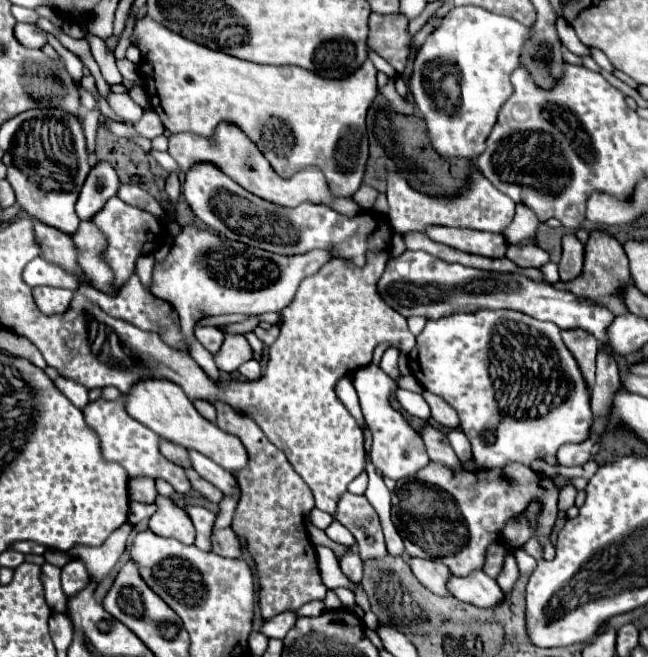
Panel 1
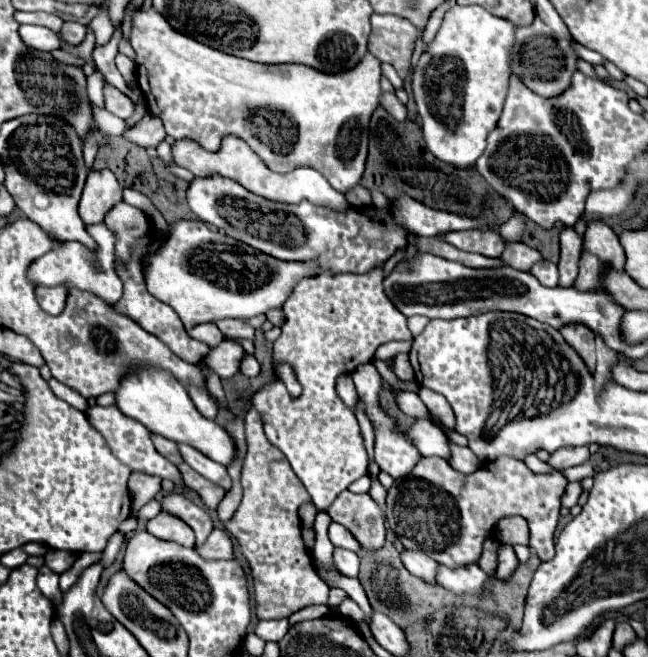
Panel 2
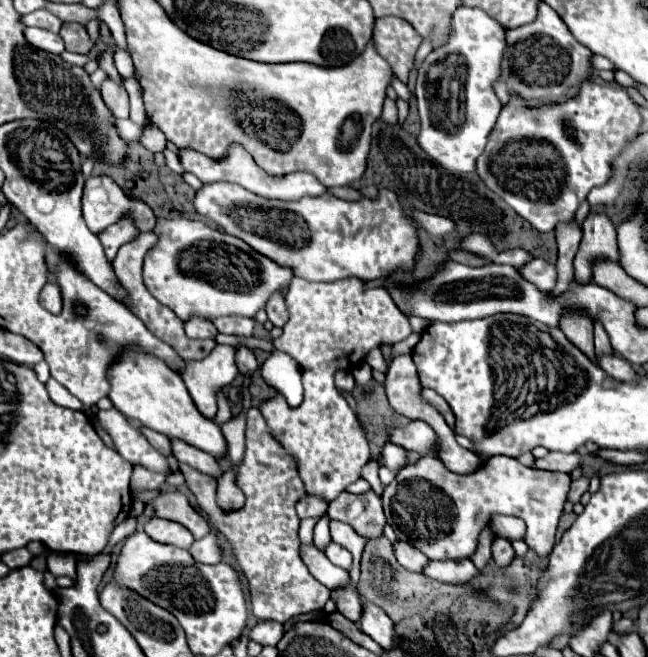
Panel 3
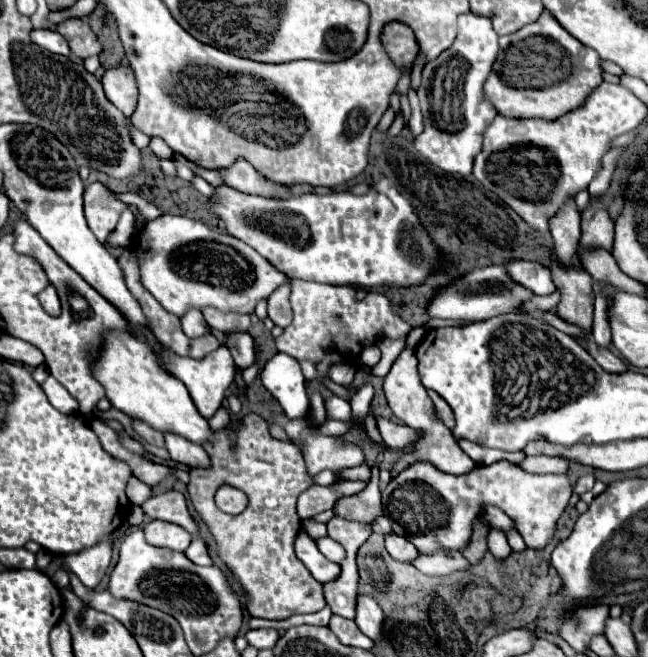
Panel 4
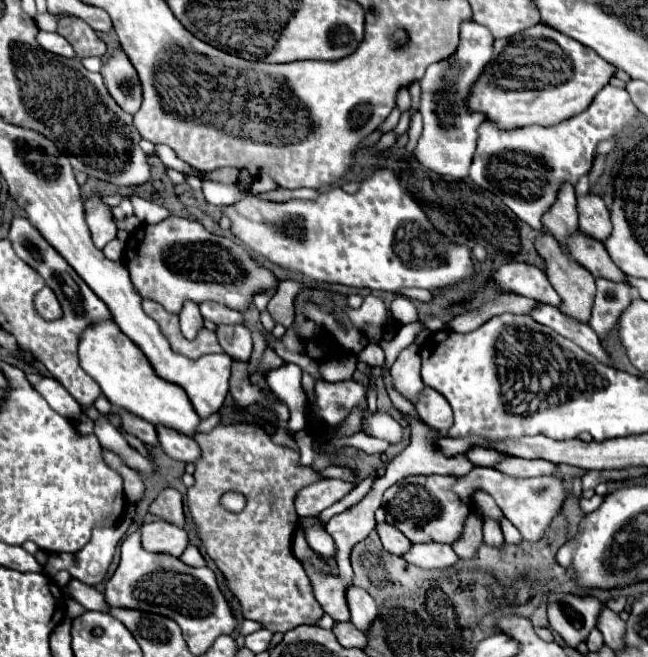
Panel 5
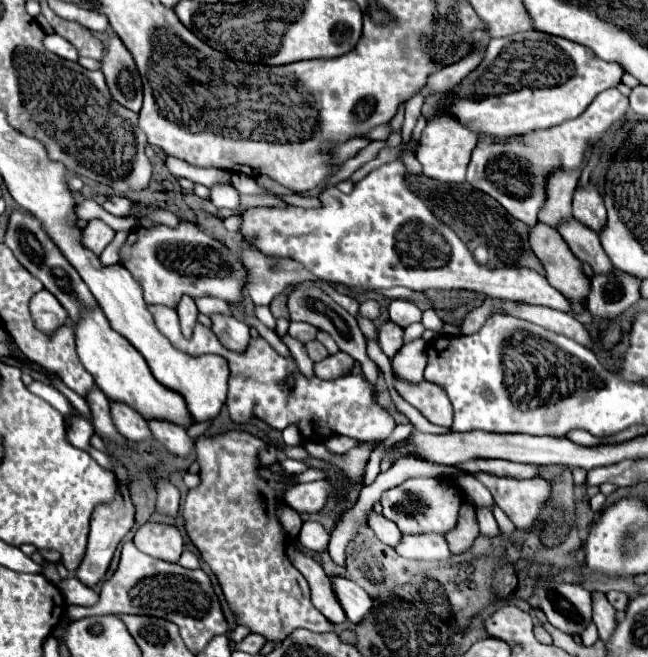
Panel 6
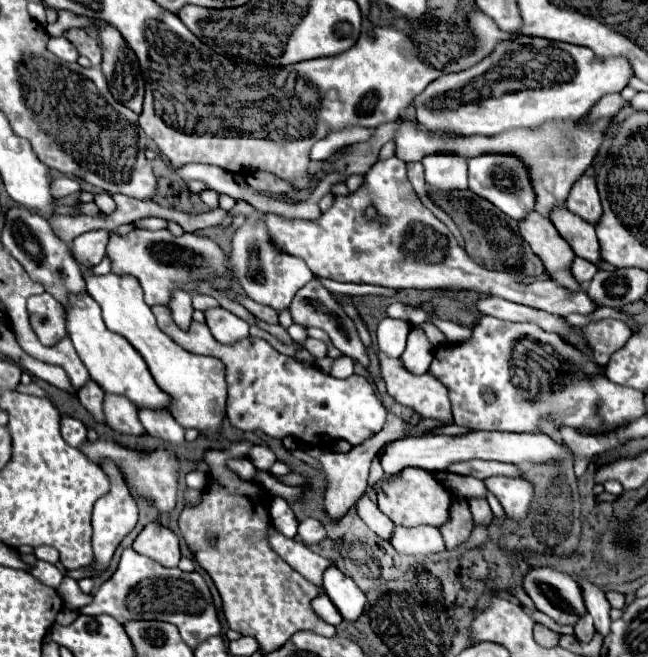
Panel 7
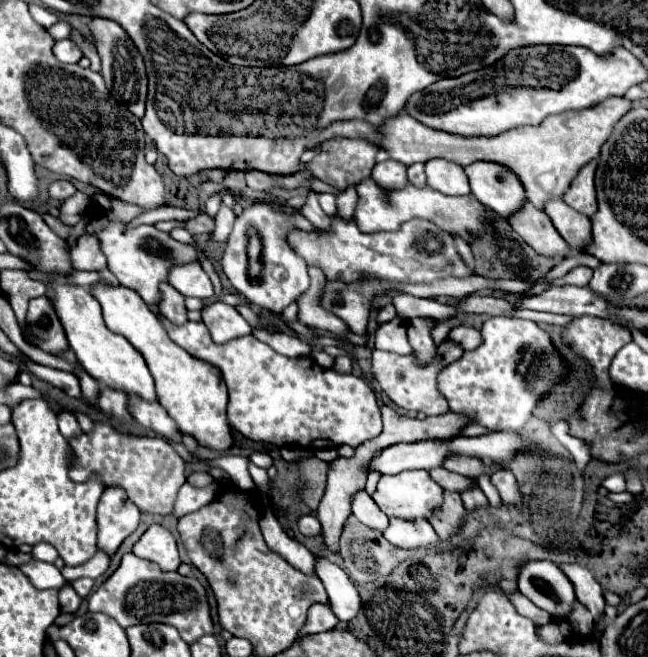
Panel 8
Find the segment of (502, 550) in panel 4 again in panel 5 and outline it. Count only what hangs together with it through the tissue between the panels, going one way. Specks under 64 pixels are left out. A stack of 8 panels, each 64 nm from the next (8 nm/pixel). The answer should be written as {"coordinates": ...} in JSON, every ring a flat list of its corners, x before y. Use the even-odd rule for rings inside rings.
{"coordinates":[[484,516,484,526,482,526,482,532,484,532,484,542,490,544,490,546,502,546,504,544,504,536,502,536,502,530,500,530,500,524,492,518,486,518]]}

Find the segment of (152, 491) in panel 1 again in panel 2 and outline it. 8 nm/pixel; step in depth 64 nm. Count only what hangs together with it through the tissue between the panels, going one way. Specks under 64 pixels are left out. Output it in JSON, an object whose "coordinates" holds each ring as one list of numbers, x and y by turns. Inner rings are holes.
{"coordinates":[[132,472,130,482,128,482,128,488,132,494,132,514,136,514,146,502,150,502,160,492,160,484,162,484,160,476]]}

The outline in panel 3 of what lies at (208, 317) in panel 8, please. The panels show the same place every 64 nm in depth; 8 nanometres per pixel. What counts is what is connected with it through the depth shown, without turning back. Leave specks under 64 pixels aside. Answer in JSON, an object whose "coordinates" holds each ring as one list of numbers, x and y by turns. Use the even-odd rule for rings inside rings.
{"coordinates":[[236,346,236,364,238,364,238,370,242,374,256,372,256,368,258,368,254,352,250,348,246,348,246,346]]}

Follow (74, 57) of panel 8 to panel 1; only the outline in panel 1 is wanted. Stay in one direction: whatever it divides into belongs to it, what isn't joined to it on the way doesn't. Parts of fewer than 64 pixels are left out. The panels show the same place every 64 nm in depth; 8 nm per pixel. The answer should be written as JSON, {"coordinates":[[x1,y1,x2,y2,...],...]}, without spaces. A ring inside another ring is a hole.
{"coordinates":[[16,24,14,34,26,48,42,48,48,44,46,32,38,24]]}

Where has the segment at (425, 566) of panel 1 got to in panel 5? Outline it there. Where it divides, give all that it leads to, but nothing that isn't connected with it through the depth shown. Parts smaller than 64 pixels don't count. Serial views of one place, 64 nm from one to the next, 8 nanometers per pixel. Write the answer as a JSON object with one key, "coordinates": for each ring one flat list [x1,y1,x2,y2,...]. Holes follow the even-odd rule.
{"coordinates":[[382,522,382,524,376,524,376,532,384,544,384,548,388,548,388,552,396,554,396,556,402,556,406,550,408,550,408,540,406,536,396,530,394,524,388,524,388,522]]}

